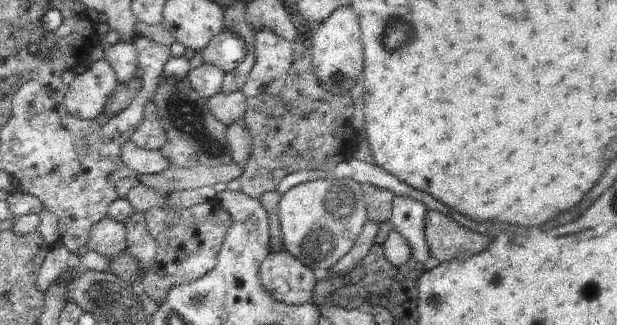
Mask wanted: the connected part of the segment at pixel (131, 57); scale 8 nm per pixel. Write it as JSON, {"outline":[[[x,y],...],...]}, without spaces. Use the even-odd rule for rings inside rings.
{"outline":[[[113,37],[112,40],[114,40],[114,45],[104,46],[104,59],[114,69],[119,83],[134,81],[136,79],[136,69],[139,65],[133,43],[122,41],[117,37]]]}

